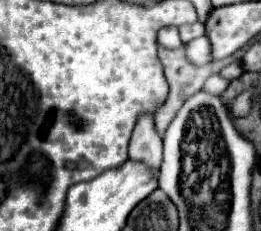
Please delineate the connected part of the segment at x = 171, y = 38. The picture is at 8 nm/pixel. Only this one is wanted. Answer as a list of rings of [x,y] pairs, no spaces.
[[[162,27],[162,31],[158,33],[158,39],[164,47],[180,47],[182,41],[180,41],[180,35],[178,35],[178,27]]]

